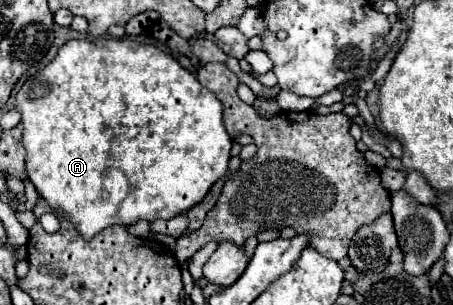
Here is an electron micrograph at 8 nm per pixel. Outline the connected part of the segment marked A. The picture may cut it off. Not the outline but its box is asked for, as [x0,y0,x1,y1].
[16,37,232,239]

